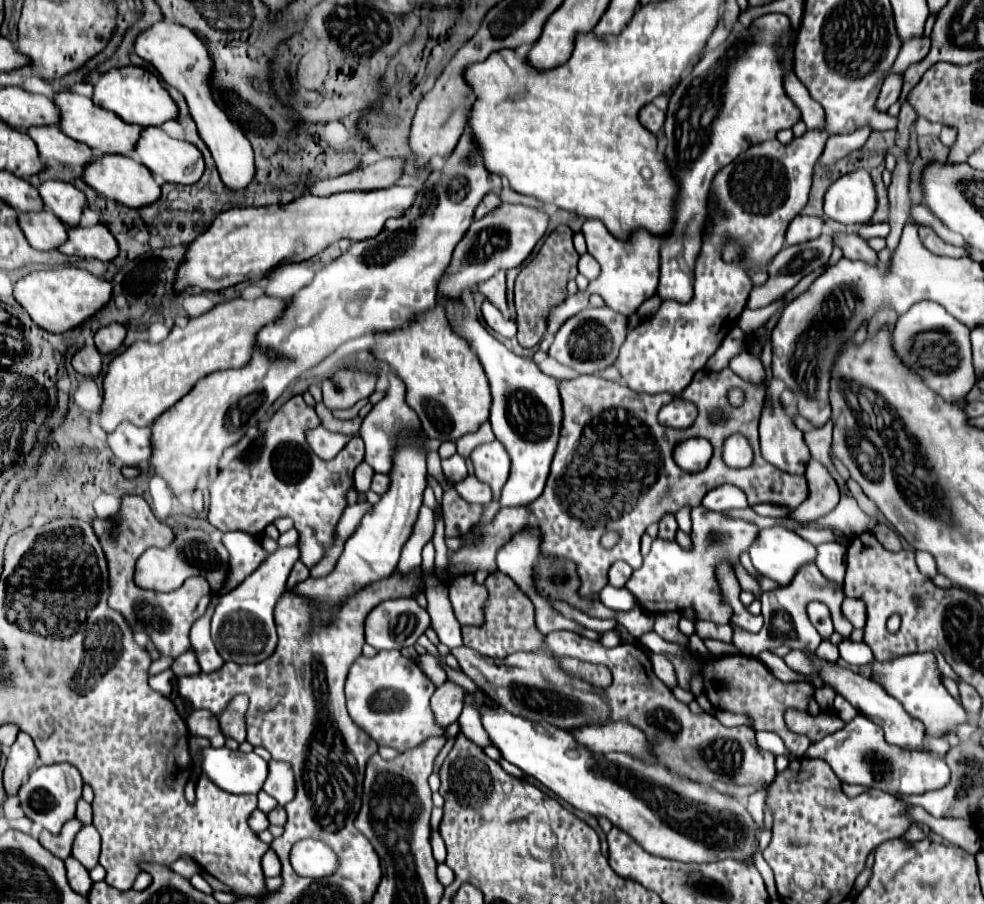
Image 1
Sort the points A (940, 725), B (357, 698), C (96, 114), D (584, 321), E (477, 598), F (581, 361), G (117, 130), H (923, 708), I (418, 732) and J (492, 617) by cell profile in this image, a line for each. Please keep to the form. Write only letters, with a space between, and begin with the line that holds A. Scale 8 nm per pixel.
A H
B I
C G
D F
E
J

